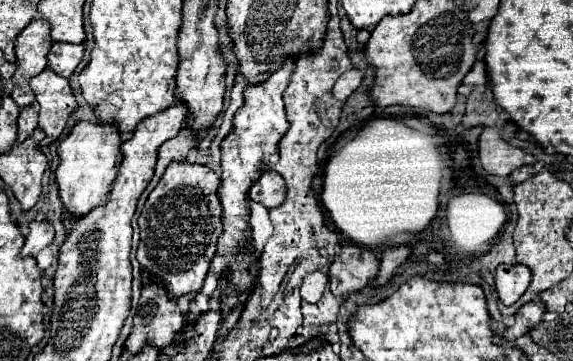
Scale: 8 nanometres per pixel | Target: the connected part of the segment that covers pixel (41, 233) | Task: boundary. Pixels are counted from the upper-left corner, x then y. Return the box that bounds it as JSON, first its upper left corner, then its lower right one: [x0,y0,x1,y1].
[20,221,54,257]

